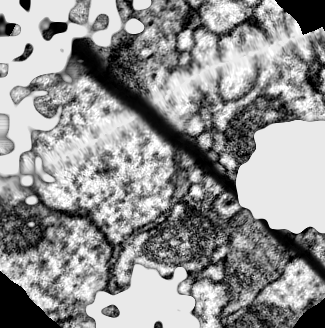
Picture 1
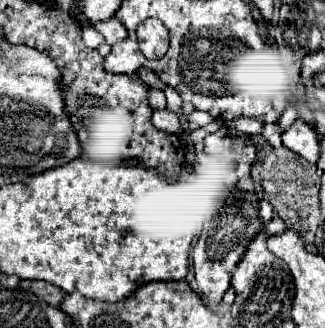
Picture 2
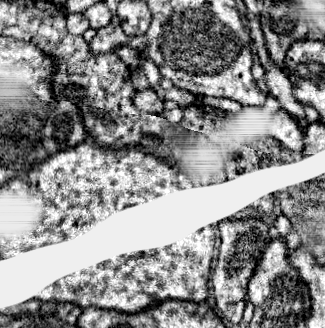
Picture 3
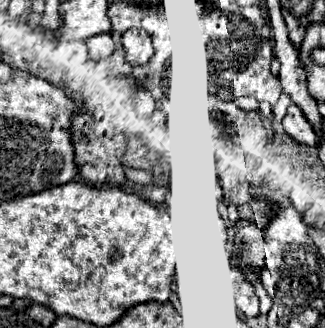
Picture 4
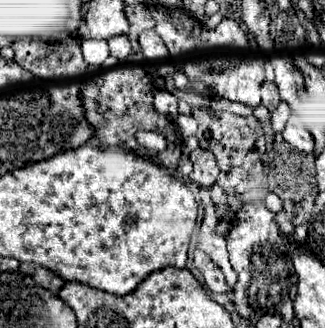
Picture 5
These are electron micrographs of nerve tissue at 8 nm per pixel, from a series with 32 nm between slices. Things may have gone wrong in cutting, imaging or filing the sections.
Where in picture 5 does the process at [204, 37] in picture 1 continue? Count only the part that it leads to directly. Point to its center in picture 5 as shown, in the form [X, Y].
[120, 46]

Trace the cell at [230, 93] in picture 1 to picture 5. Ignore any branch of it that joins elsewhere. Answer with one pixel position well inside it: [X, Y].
[151, 43]

